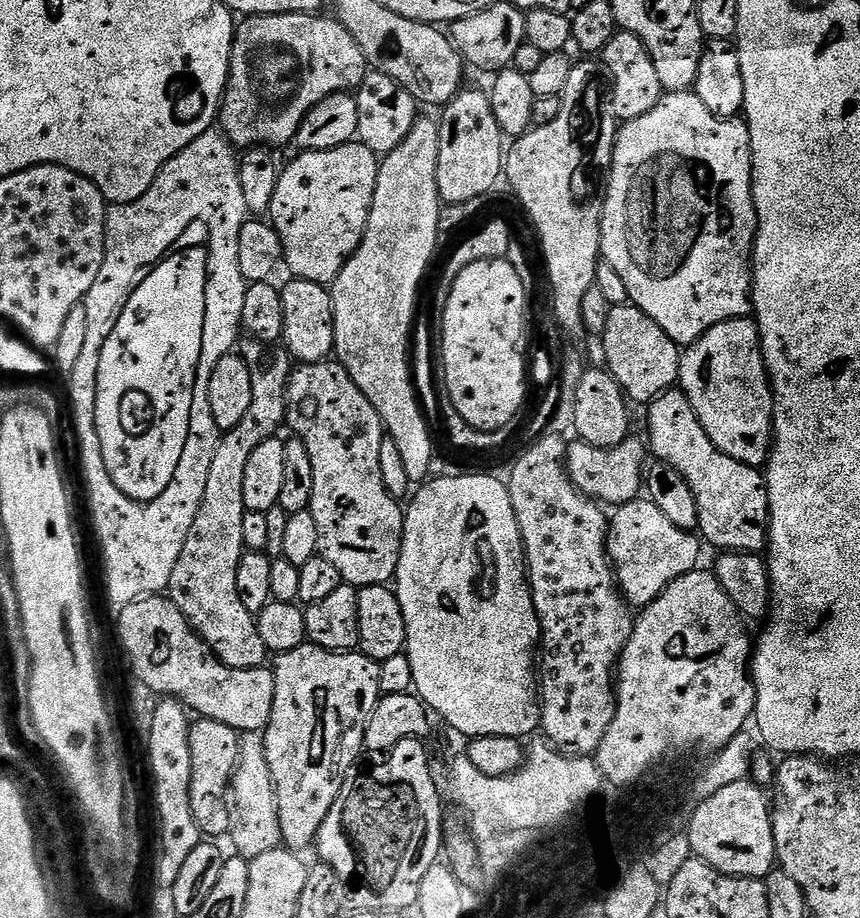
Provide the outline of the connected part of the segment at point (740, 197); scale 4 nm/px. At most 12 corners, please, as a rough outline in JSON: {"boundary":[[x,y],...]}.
{"boundary":[[616,134],[600,255],[674,343],[752,312],[752,139]]}

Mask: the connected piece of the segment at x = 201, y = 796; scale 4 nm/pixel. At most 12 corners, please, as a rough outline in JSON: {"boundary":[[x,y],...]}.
{"boundary":[[190,724],[190,806],[201,833],[234,828],[241,733]]}

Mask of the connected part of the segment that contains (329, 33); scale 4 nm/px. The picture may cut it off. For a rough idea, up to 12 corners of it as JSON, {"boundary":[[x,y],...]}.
{"boundary":[[335,18],[237,23],[219,127],[291,145],[370,71]]}

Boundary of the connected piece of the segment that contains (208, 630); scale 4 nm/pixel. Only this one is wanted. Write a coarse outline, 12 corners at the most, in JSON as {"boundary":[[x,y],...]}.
{"boundary":[[238,348],[254,399],[210,462],[166,589],[227,668],[265,667],[238,598],[250,454],[286,424],[294,361]]}

